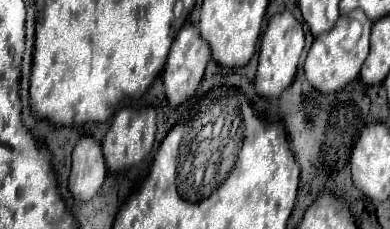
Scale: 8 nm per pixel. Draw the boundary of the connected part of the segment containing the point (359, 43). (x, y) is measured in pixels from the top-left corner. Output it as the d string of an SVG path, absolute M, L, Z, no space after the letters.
M340 17L338 25L332 31L318 35L308 51L308 57L304 61L304 75L306 75L308 83L320 93L336 93L342 87L346 87L348 83L352 83L358 77L360 67L368 55L368 39L370 39L372 21L366 19L362 23L362 31L360 31L360 37L356 41L350 39L348 23L350 23L348 17Z

